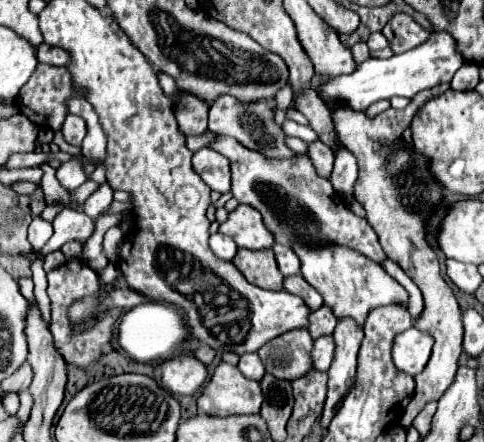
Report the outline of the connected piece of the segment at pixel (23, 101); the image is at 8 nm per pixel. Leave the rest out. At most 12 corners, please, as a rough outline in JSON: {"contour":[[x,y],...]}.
{"contour":[[38,64],[18,92],[18,110],[60,130],[72,90],[64,66]]}

